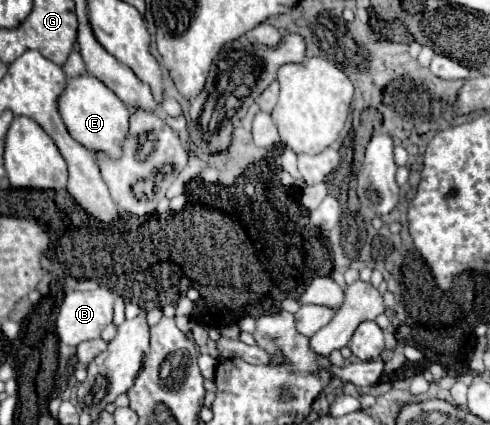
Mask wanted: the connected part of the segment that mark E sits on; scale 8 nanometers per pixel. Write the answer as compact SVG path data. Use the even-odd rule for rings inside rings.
M90 74L70 78L58 98L58 112L76 142L92 152L106 152L112 158L120 156L122 142L128 134L128 108L104 82Z

